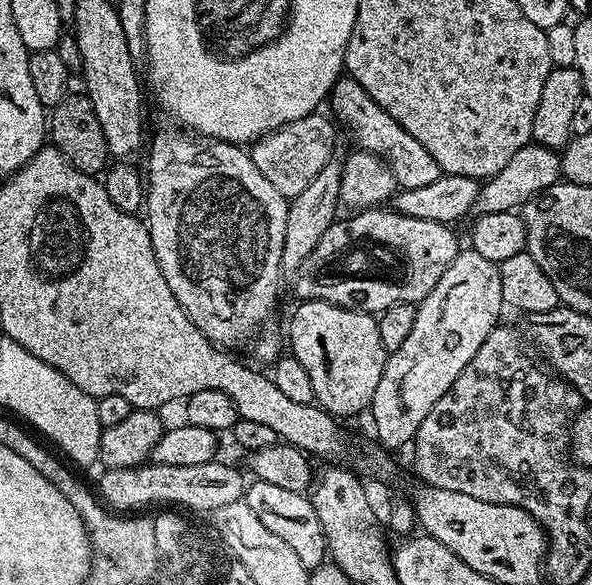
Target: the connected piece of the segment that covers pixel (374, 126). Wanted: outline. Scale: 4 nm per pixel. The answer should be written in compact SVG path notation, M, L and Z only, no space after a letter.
M348 75L343 76L334 85L328 105L334 108L333 116L350 128L350 133L358 144L355 146L359 150L374 153L388 163L398 189L424 187L428 183L436 183L436 179L442 177L440 163L432 159L432 154L418 140L412 139L412 135L408 135L408 131L404 131L404 127L400 127L400 123L396 123L396 119L392 119L392 115L388 115L388 111L384 111L380 103L376 103L368 96L364 87L360 87L360 83L356 83Z

